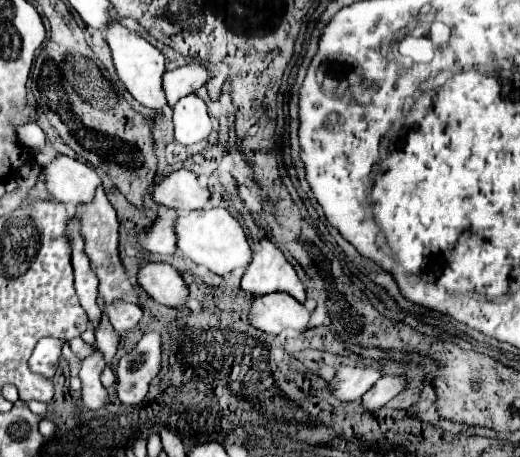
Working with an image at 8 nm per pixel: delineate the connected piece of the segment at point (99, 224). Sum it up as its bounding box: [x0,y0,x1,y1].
[74,187,138,303]

